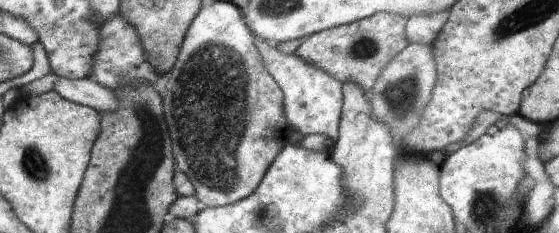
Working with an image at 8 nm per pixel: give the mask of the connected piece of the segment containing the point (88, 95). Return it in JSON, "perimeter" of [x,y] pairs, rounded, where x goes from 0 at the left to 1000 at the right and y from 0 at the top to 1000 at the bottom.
{"perimeter":[[[106,335],[97,348],[93,382],[114,425],[163,459],[172,476],[208,476],[208,468],[215,468],[211,425],[208,425],[200,378],[186,373],[186,365],[159,339]]]}

